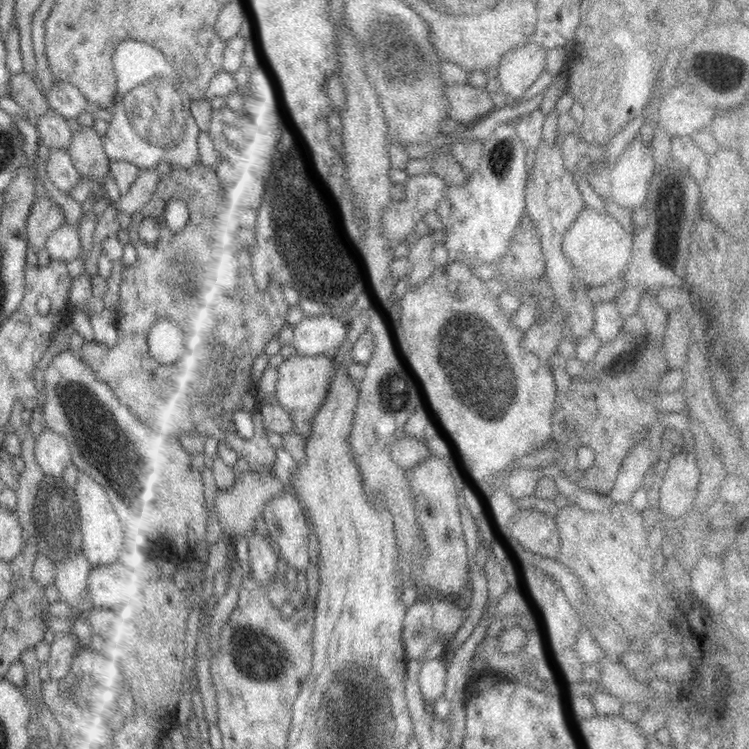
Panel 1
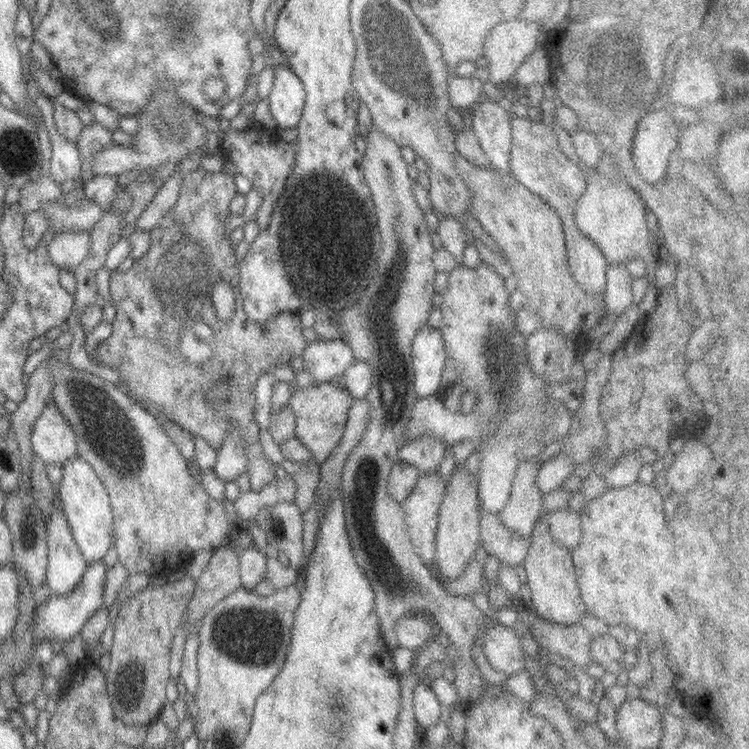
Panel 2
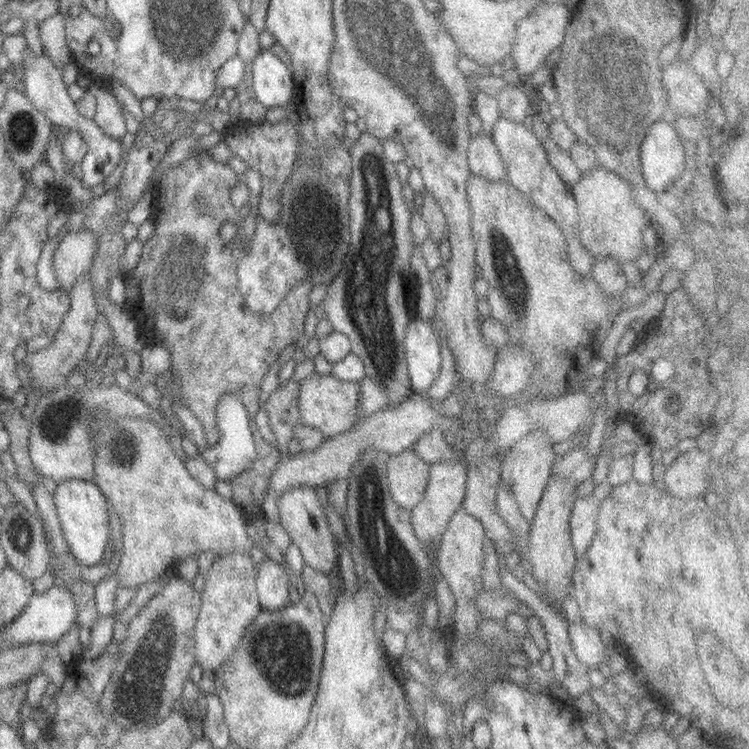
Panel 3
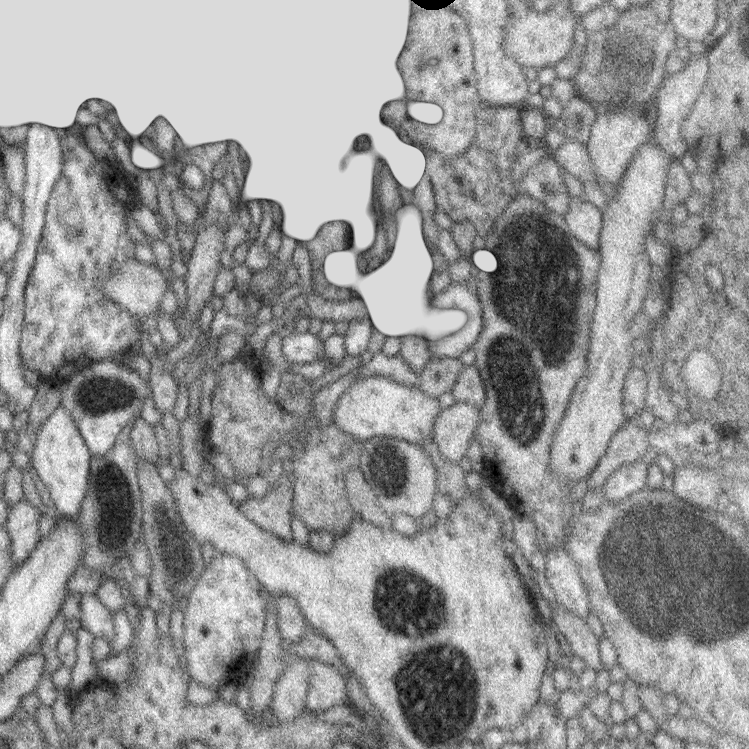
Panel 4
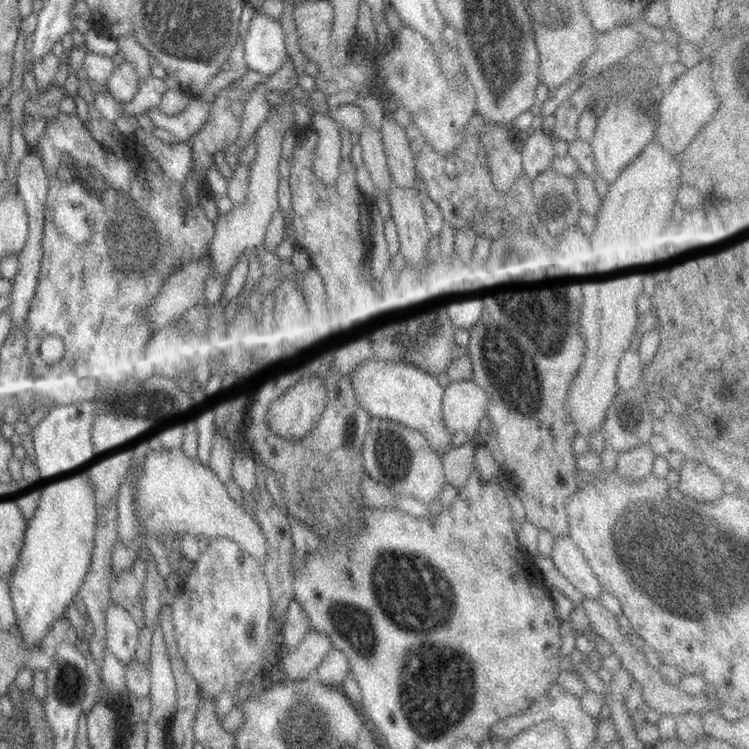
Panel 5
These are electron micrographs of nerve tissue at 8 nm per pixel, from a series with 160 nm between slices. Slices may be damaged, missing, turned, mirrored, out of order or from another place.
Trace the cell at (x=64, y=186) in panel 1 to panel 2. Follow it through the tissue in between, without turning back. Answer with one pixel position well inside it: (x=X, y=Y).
(x=65, y=164)

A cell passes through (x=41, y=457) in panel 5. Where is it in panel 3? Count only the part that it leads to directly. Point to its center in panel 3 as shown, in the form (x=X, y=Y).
(x=82, y=512)

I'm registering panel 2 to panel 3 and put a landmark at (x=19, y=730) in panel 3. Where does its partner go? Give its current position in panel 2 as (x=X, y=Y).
(x=18, y=736)

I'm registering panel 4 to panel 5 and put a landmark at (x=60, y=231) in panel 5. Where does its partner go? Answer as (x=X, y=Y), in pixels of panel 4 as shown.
(x=56, y=222)

